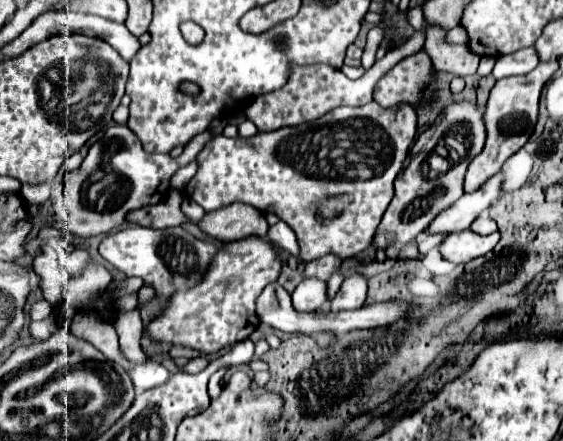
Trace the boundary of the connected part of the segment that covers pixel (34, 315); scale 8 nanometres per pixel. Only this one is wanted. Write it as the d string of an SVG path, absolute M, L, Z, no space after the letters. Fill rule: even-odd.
M44 299L33 304L29 312L32 321L42 320L48 317L51 313L52 306Z

